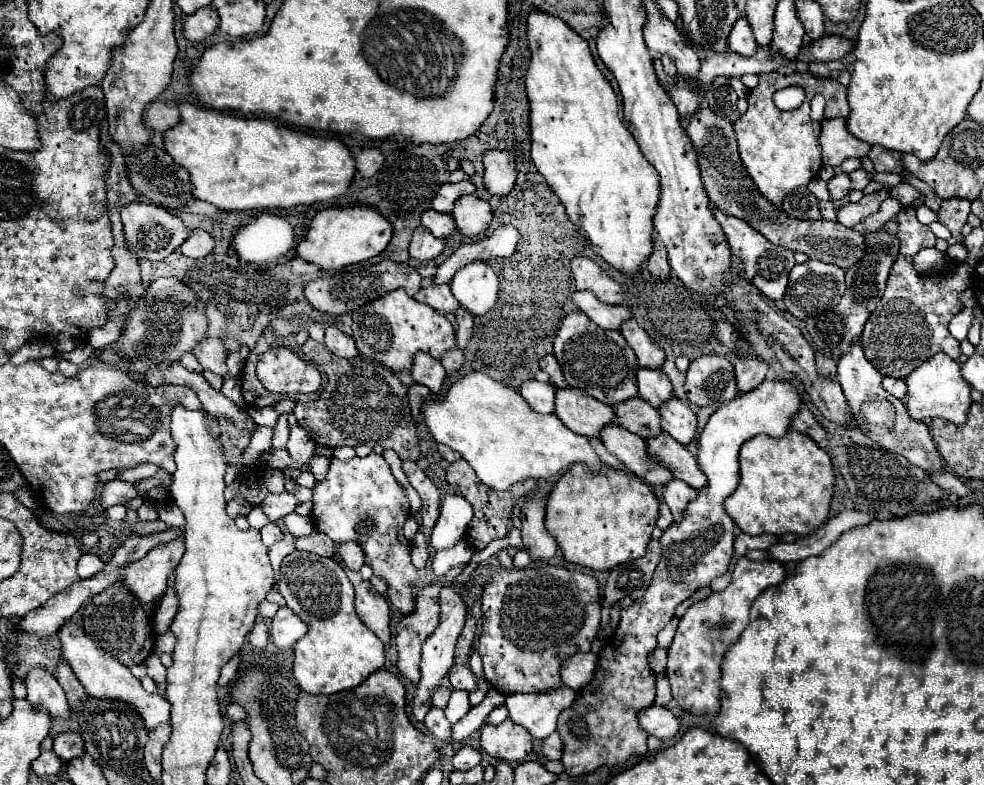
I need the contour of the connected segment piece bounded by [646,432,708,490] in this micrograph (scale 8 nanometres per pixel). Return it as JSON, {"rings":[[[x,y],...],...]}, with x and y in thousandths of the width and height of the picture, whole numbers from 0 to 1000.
{"rings":[[[673,550],[667,558],[657,561],[657,566],[661,581],[673,589],[685,604],[685,609],[695,611],[705,624],[713,624],[715,619],[720,619],[720,609],[711,599],[707,583],[697,573],[697,568],[687,563],[681,553]]]}

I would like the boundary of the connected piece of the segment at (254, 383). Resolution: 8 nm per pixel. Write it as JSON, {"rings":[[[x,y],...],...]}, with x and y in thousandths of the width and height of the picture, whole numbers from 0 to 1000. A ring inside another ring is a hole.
{"rings":[[[268,420],[264,433],[260,436],[260,443],[254,448],[254,456],[248,464],[248,471],[244,476],[244,487],[246,487],[246,504],[254,517],[276,517],[280,512],[285,512],[289,504],[285,502],[276,502],[272,497],[268,497],[266,487],[260,482],[260,461],[264,461],[264,454],[268,451],[268,443],[278,441],[278,428],[276,423]]]}

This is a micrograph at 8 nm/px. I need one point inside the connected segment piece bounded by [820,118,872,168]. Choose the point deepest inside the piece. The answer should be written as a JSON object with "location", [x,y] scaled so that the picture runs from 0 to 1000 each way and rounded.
{"location":[851,185]}

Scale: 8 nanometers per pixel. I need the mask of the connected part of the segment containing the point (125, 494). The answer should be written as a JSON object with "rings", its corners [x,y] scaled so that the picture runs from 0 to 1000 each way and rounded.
{"rings":[[[114,611],[114,614],[108,614],[104,619],[102,645],[112,647],[116,642],[128,642],[134,634],[138,634],[138,624],[134,617],[126,614],[126,611]]]}

